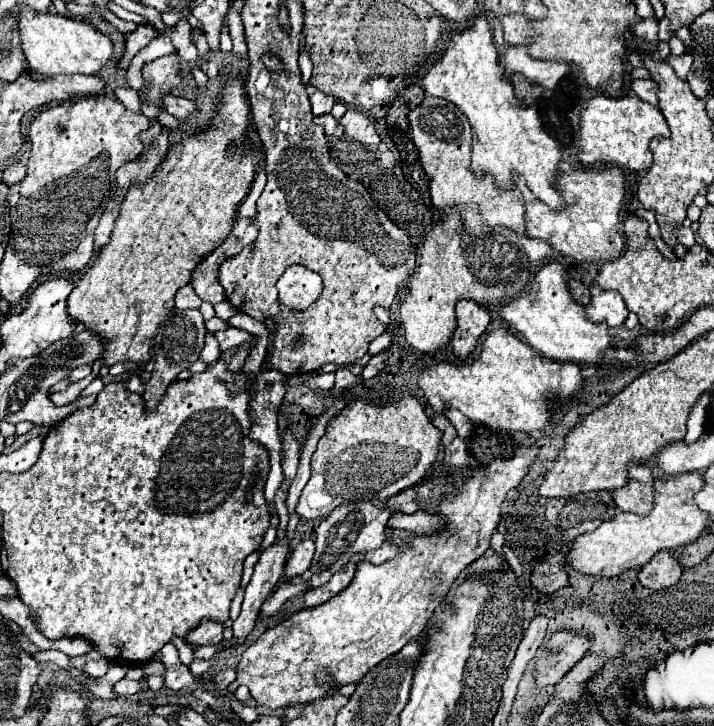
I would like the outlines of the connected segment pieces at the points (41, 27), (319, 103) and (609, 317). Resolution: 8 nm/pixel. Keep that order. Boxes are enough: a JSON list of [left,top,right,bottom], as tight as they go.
[[20,6,114,78],[310,90,334,116],[586,290,628,326]]

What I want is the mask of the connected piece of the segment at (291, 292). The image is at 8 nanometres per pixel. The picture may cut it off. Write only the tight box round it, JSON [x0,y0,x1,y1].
[278,266,322,310]

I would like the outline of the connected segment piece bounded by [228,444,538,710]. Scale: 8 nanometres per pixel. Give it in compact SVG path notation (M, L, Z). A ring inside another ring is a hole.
M518 444L510 460L494 460L486 466L474 466L474 470L470 472L470 478L466 478L458 496L452 500L442 500L434 508L446 518L444 532L434 536L416 534L414 538L408 538L402 552L396 554L392 560L386 560L384 564L374 566L370 562L358 562L358 572L352 584L346 590L342 590L338 596L330 598L328 602L316 608L304 608L288 616L284 622L276 624L274 628L268 628L242 654L236 682L232 682L228 688L234 692L240 684L246 684L250 688L250 694L258 702L258 706L266 706L274 710L274 708L286 708L292 704L314 702L322 698L322 694L326 692L326 686L318 686L318 682L314 682L314 674L318 670L330 670L330 674L334 674L334 686L360 682L362 676L366 676L366 672L370 672L376 664L380 664L390 654L402 650L402 646L406 646L420 632L424 632L436 606L444 600L444 594L452 588L458 574L490 548L490 536L492 536L492 530L498 526L500 506L504 502L504 496L508 490L520 484L530 464L534 462L536 454L538 454L538 448L534 446L524 448Z

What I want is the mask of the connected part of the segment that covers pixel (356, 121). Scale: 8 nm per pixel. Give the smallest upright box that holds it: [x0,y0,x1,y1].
[340,108,380,146]

